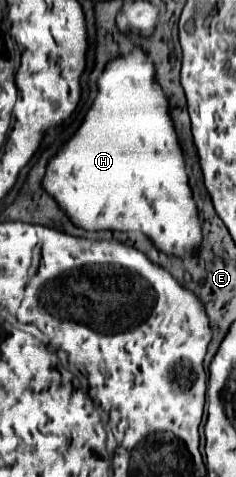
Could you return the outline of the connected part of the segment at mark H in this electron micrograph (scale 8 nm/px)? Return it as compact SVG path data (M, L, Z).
M133 49L129 51L129 55L125 57L119 57L119 59L113 59L109 61L109 65L105 67L105 71L101 73L99 77L99 93L97 93L97 99L93 103L93 107L87 111L81 127L77 129L77 133L63 145L63 149L49 161L49 167L47 167L47 173L43 177L43 187L49 195L55 197L55 201L61 205L61 209L71 217L71 221L85 229L85 231L101 231L101 229L109 229L109 231L141 231L145 233L149 239L153 239L153 243L163 251L163 253L169 253L169 255L179 255L179 257L185 257L185 255L191 255L193 249L199 245L201 241L201 225L199 225L199 219L197 219L197 207L195 207L195 201L193 201L193 195L191 195L191 189L189 189L189 183L187 183L187 173L185 173L185 163L183 163L183 151L179 147L179 141L177 141L177 135L173 131L173 121L169 117L169 103L167 103L167 95L163 93L163 89L155 83L155 67L153 63L149 61L149 57L145 53L141 53L141 49Z

